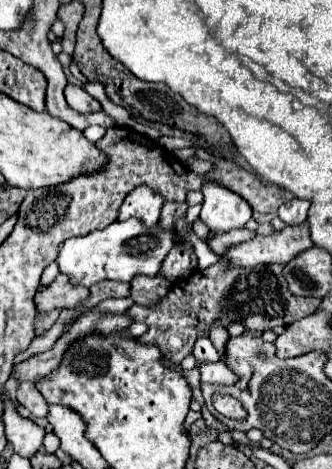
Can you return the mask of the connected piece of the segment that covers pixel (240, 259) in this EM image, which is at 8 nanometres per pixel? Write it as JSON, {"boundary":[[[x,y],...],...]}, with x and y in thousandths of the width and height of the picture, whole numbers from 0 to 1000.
{"boundary":[[[928,478],[861,482],[813,503],[771,503],[765,512],[699,525],[669,546],[705,567],[771,567],[771,563],[867,563],[892,542],[940,529]]]}

